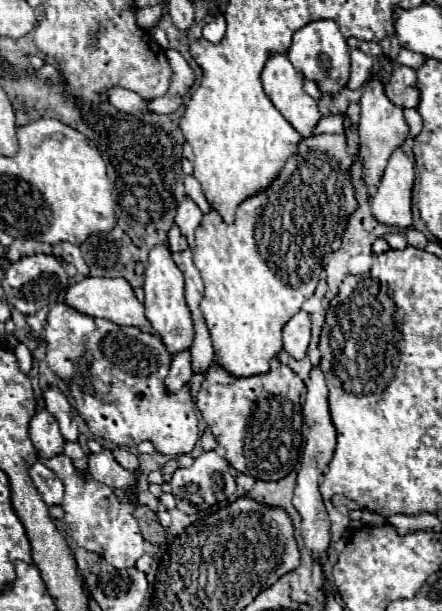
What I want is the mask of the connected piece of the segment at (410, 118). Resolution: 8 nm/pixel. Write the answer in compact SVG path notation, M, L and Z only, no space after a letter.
M403 110L403 114L405 114L405 122L407 122L407 126L409 126L409 136L415 138L415 136L421 132L423 120L421 120L421 116L419 116L417 110Z

